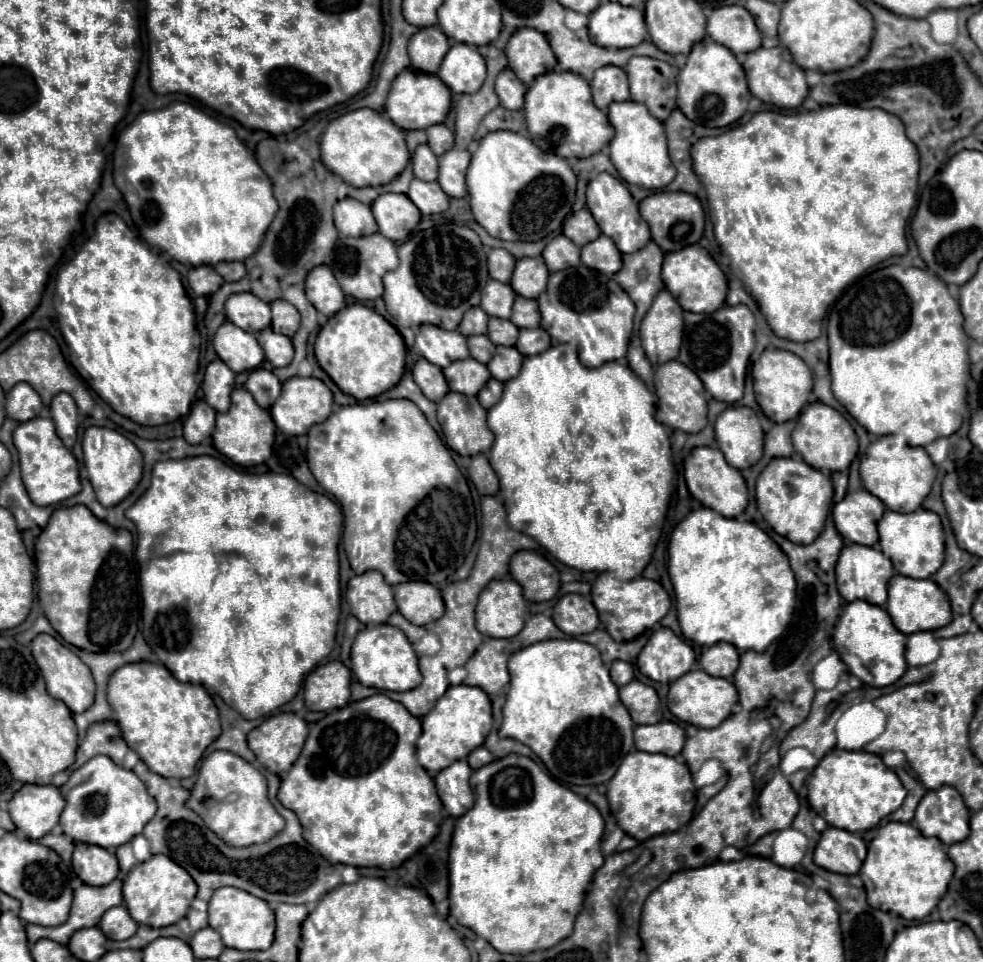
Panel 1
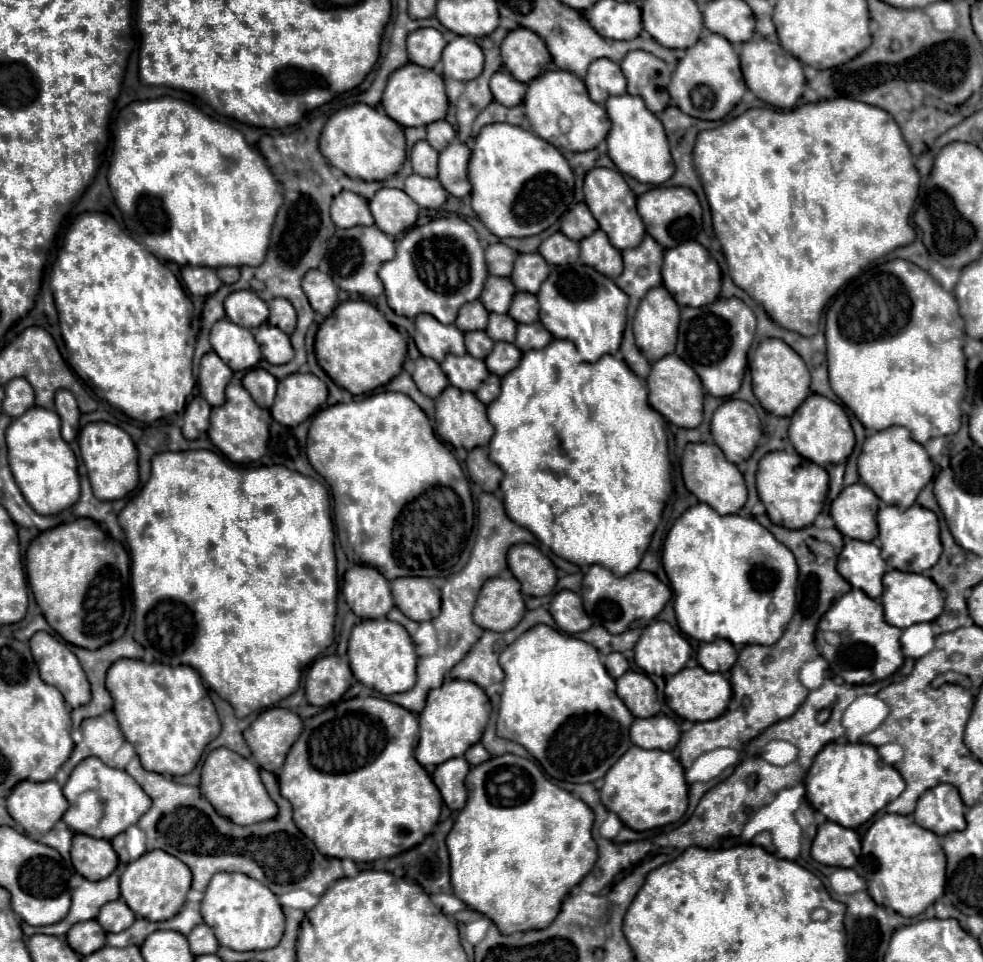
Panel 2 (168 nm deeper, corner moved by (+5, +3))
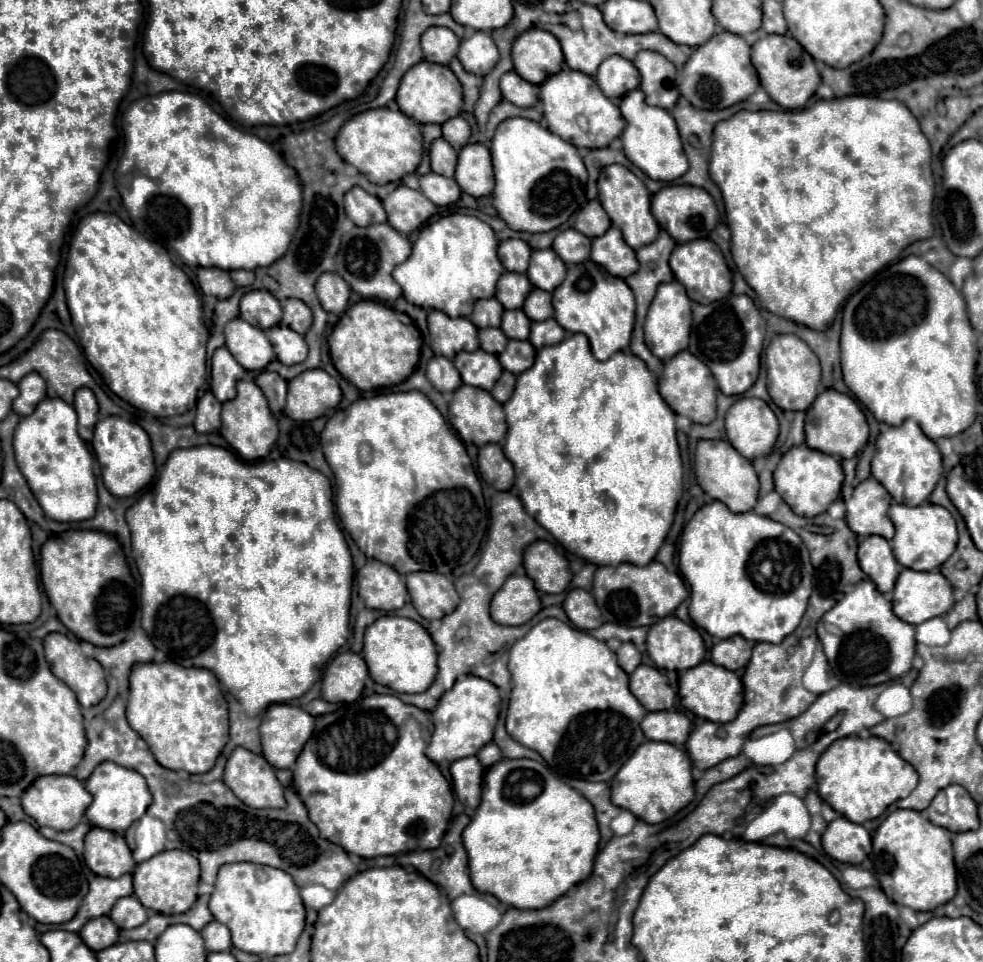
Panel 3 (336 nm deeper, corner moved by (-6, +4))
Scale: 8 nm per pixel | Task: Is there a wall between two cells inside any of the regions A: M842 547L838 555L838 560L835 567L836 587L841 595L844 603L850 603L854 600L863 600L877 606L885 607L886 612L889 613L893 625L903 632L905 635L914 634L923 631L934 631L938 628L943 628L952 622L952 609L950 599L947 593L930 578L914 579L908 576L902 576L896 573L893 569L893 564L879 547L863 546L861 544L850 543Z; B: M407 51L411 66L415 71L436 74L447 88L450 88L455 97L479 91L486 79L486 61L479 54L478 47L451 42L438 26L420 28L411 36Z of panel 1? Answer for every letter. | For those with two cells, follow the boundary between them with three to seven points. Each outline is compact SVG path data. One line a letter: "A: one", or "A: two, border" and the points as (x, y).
A: two, border (895, 572), (888, 579), (885, 606)
B: two, border (451, 42), (449, 49), (439, 64), (436, 74)

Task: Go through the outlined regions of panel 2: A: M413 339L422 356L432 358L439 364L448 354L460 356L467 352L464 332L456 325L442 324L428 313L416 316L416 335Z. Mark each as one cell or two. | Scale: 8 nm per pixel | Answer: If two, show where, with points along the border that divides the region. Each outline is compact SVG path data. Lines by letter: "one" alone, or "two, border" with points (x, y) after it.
A: one

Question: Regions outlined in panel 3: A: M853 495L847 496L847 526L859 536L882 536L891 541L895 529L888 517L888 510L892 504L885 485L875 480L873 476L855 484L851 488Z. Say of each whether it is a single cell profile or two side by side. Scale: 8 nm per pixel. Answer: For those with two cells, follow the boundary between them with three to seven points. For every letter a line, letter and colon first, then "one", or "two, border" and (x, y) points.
A: one

